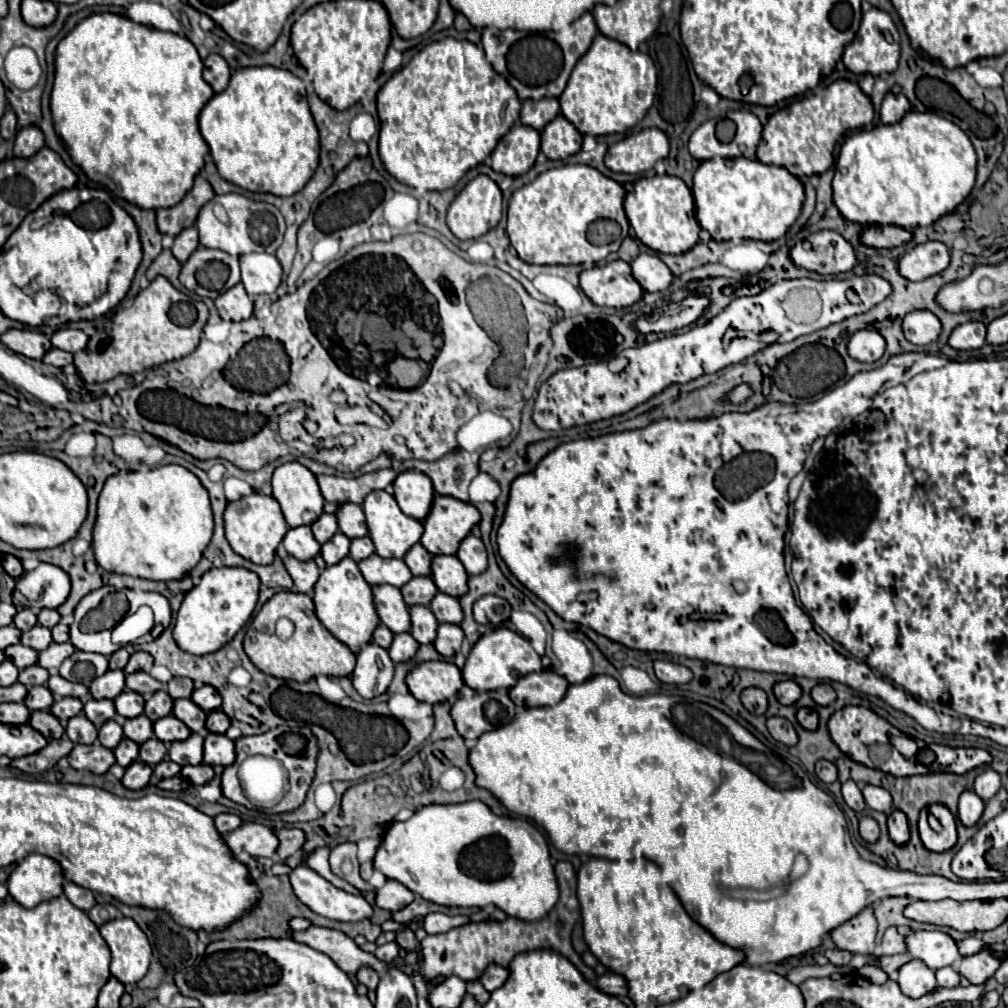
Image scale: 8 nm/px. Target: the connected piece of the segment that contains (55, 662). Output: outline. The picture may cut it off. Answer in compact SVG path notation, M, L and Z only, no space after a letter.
M52 642L48 648L38 652L38 664L42 668L46 668L48 672L56 672L58 666L62 664L62 660L68 658L72 652L74 652L72 642L62 642L62 644Z

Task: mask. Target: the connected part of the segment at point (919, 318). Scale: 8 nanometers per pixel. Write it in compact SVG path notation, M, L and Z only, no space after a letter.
M928 310L910 312L904 318L904 336L912 344L918 344L918 346L932 344L938 340L940 330L942 330L940 320Z

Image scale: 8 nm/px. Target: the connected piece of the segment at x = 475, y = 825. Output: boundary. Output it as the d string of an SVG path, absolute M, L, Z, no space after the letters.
M484 802L430 804L404 822L386 822L374 868L424 900L444 906L498 906L520 920L540 920L558 902L558 884L542 832L522 818L496 816Z

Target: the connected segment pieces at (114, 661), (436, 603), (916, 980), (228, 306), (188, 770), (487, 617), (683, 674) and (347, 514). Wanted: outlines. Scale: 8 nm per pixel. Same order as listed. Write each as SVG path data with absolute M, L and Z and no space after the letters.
M120 648L118 652L114 652L112 656L110 656L110 670L124 670L124 666L126 666L126 662L128 662L128 650L126 648Z
M438 592L430 604L430 610L434 612L438 622L448 622L448 624L460 624L462 622L462 608L456 598Z
M910 960L898 970L898 986L910 998L920 998L936 988L936 978L922 960Z
M236 284L234 288L222 292L214 304L222 320L246 320L252 316L252 300L248 298L242 284Z
M198 764L198 766L182 766L180 776L182 776L186 782L194 784L194 786L202 786L202 784L206 784L208 780L212 780L214 770L212 770L212 766L208 766L208 764Z
M482 596L474 604L474 618L478 624L500 626L510 618L510 612L512 612L512 606L500 596Z
M654 660L654 672L656 678L666 684L686 684L692 680L692 672L686 666L670 660Z
M340 504L338 512L336 512L336 518L338 518L338 526L340 530L350 538L362 538L362 536L368 536L366 532L366 516L362 512L362 508L358 504Z

